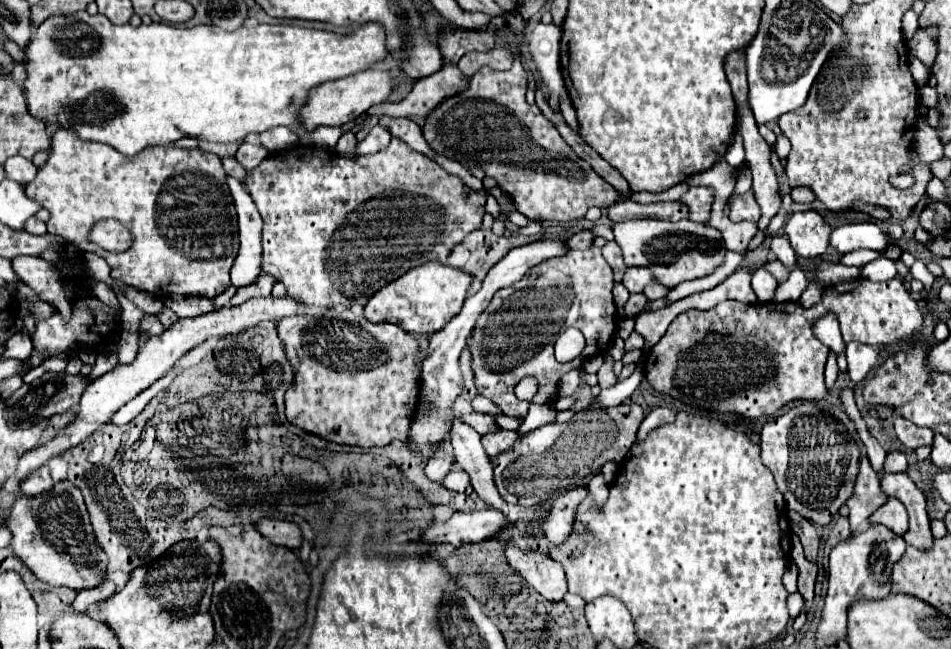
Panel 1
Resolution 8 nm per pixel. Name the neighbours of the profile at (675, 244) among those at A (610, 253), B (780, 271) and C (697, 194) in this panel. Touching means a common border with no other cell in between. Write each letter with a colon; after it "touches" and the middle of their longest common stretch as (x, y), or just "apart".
A: touches (621, 253)
B: apart
C: touches (696, 221)

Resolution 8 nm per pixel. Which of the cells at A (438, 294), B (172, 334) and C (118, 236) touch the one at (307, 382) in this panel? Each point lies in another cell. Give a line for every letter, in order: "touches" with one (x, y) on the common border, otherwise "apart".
A: touches (386, 322)
B: touches (288, 316)
C: apart

